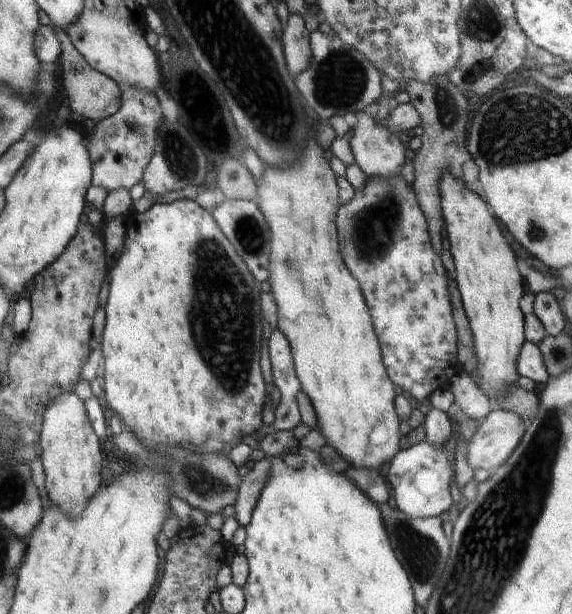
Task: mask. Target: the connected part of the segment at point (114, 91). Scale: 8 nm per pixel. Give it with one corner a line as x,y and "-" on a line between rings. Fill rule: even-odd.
51,23
51,25
56,29
58,38
64,49
62,64
66,90
69,96
71,96
71,100
73,100
73,108
75,108
75,116
77,116
78,121
79,114
85,114
89,118
102,121
120,112
121,108
124,108
124,90
121,84
111,76
100,72
99,69
93,68
87,61
87,58
77,49
67,30
57,24

